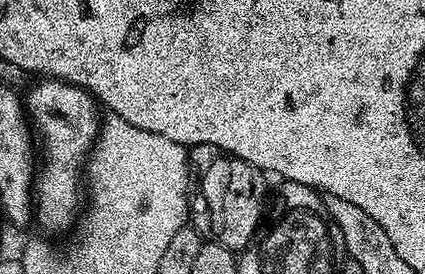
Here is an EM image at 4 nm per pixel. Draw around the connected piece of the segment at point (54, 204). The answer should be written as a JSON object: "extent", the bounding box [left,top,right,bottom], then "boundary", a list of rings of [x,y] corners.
{"extent":[25,79,101,229],"boundary":[[[39,79],[28,93],[25,93],[25,108],[30,124],[43,136],[41,141],[41,164],[37,169],[37,176],[33,181],[33,201],[39,204],[37,209],[37,221],[47,229],[67,229],[75,212],[79,209],[79,200],[85,197],[85,173],[87,155],[91,152],[91,146],[95,144],[95,138],[99,136],[101,124],[101,106],[94,97],[85,89],[79,89],[67,81],[54,79]]]}

